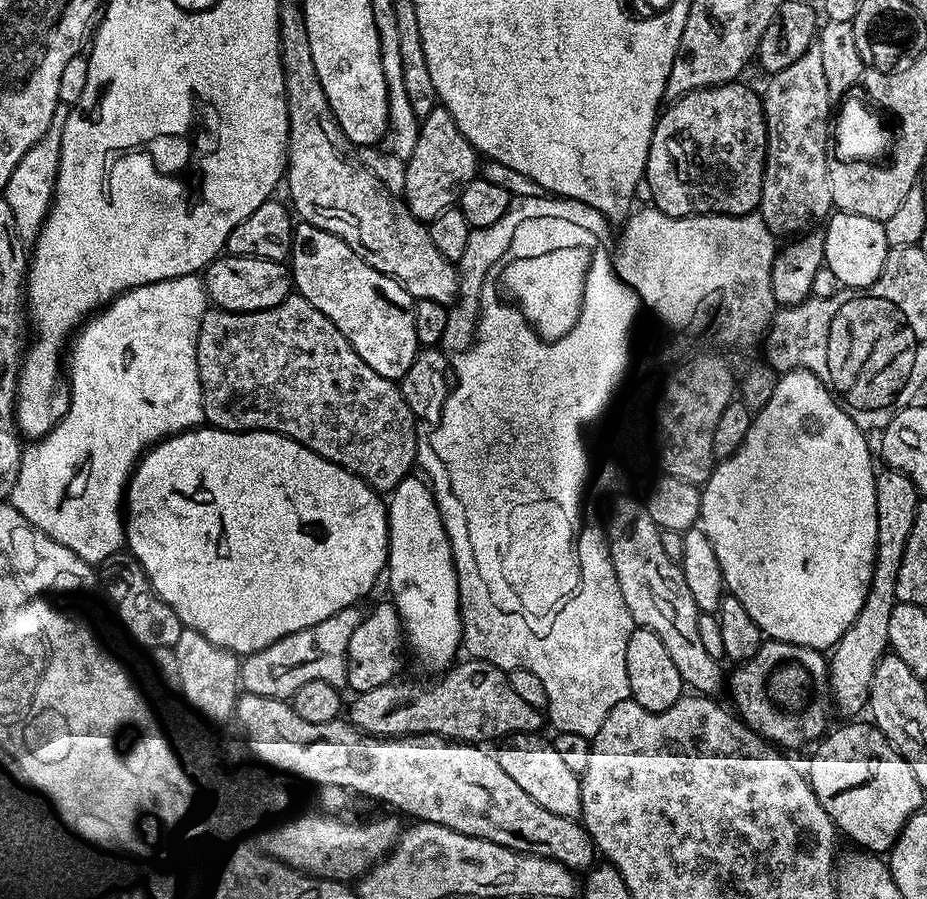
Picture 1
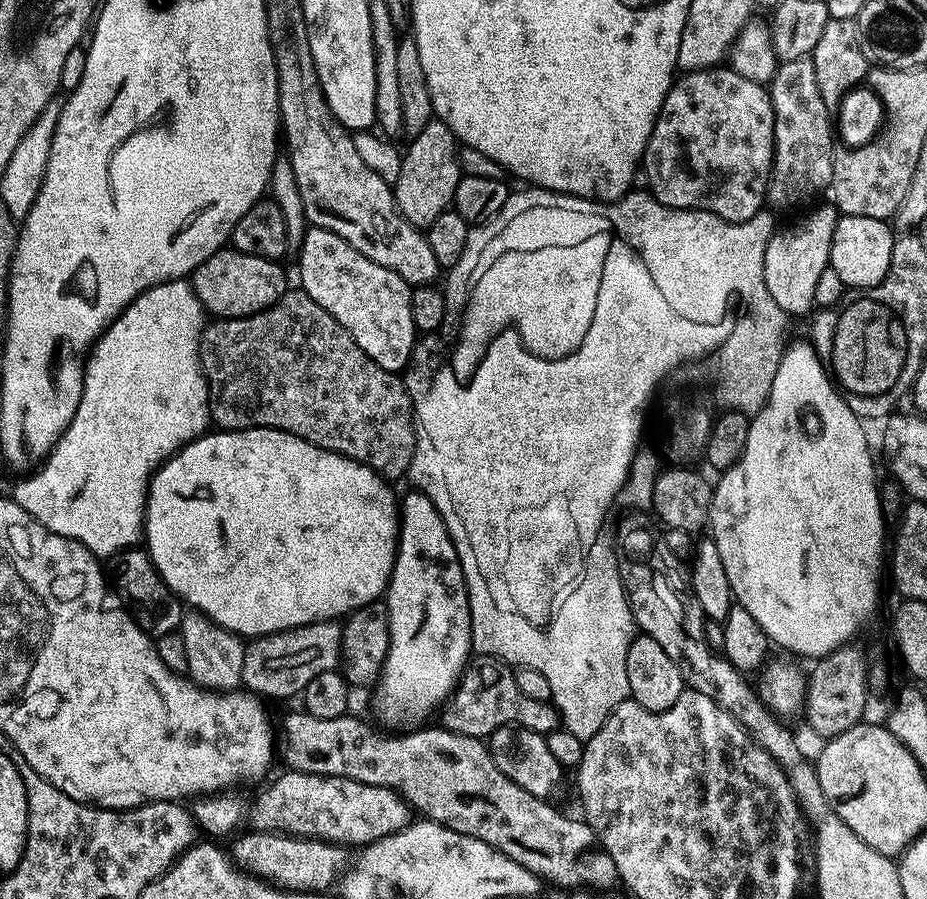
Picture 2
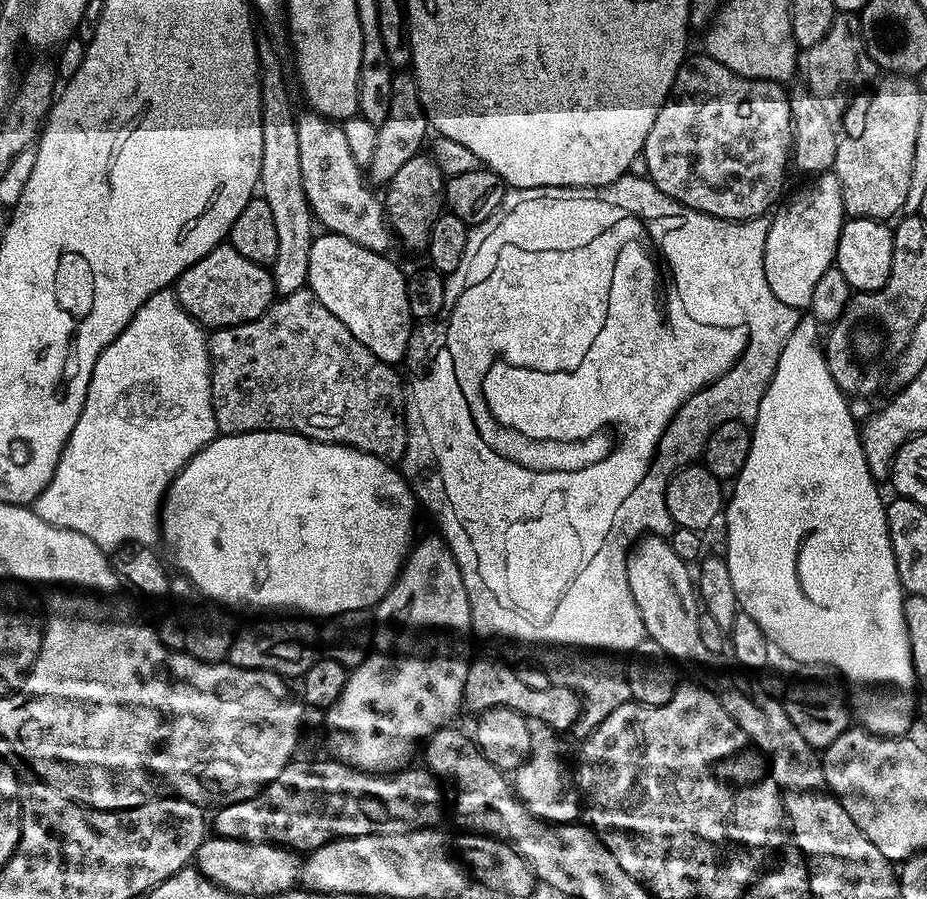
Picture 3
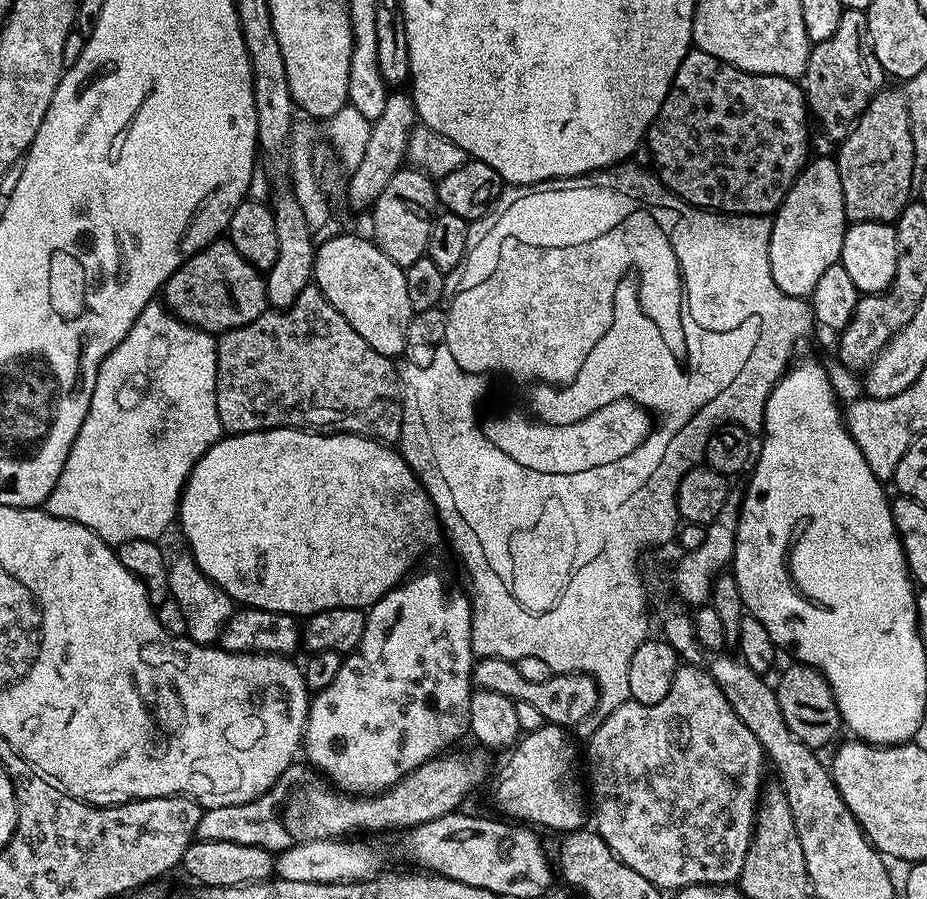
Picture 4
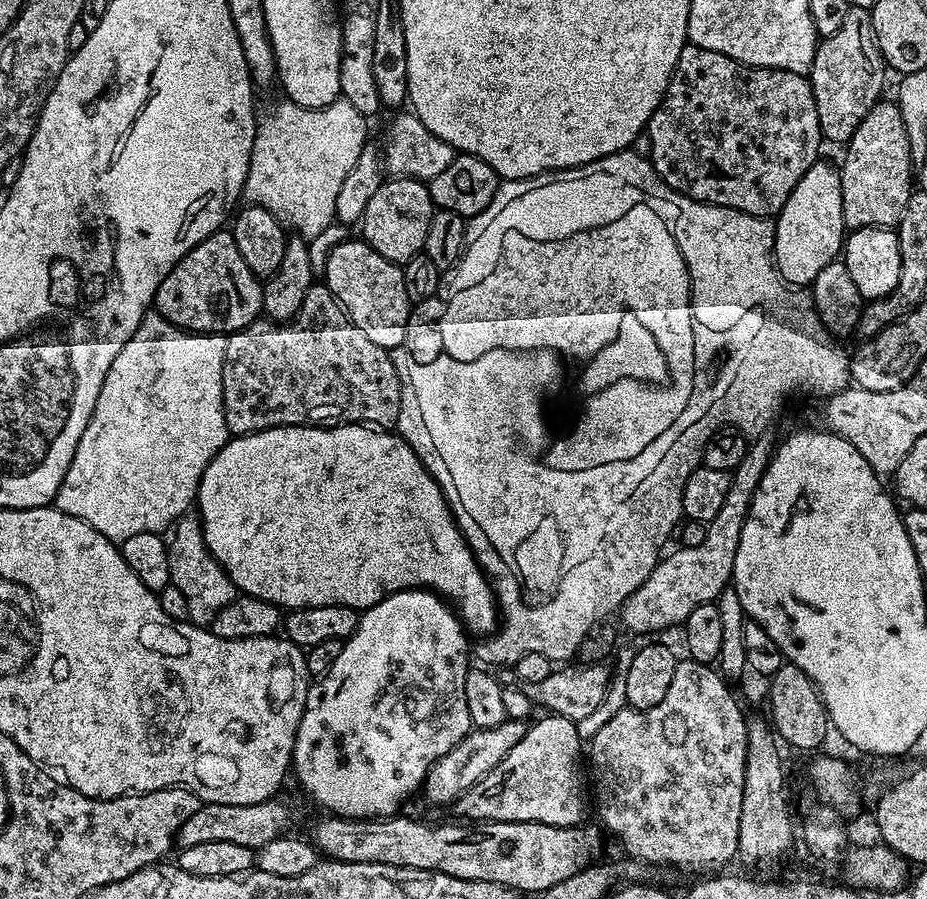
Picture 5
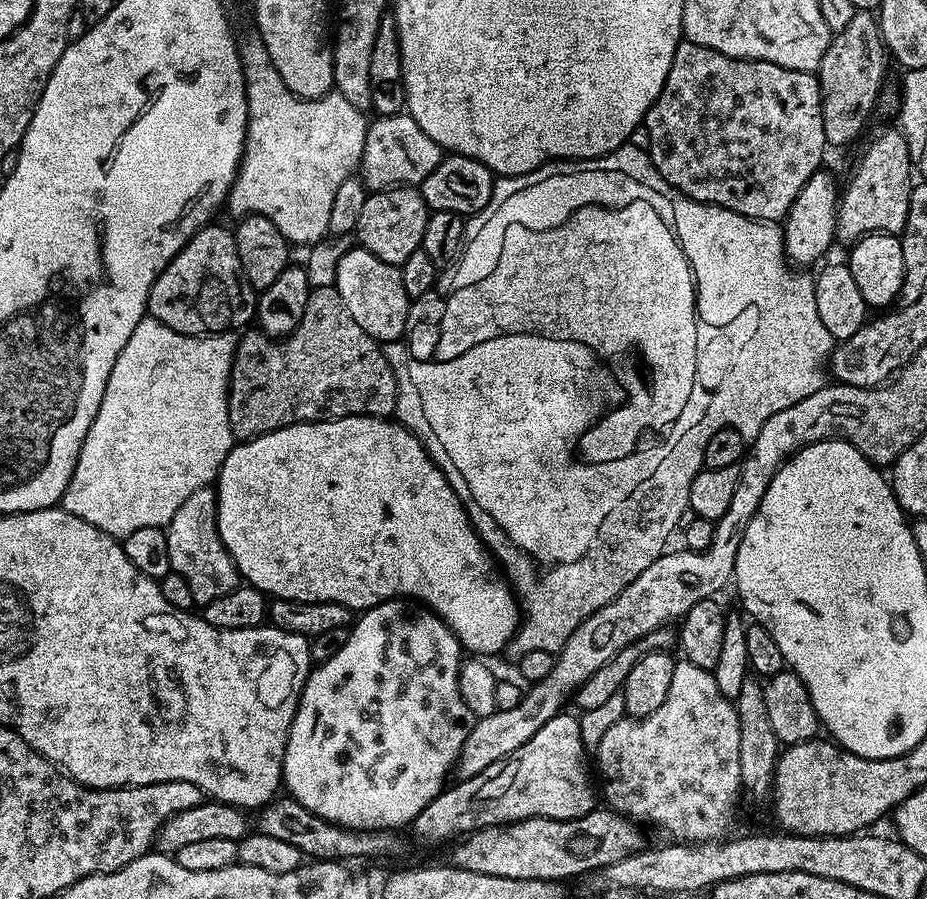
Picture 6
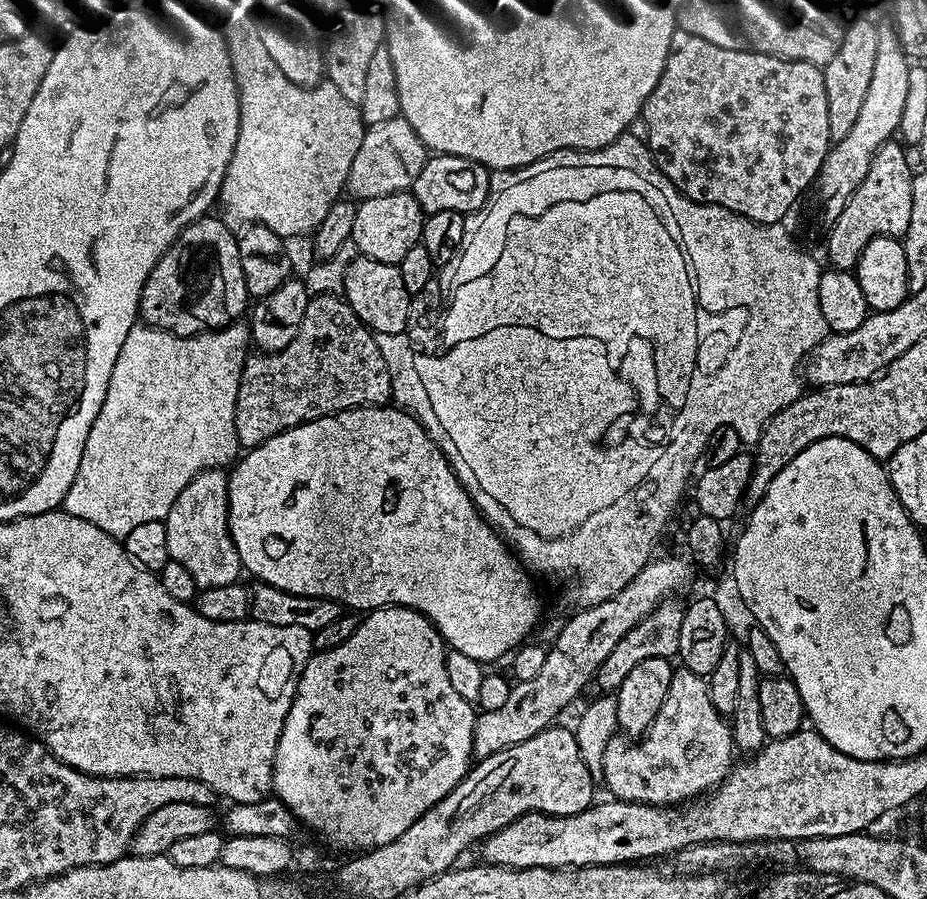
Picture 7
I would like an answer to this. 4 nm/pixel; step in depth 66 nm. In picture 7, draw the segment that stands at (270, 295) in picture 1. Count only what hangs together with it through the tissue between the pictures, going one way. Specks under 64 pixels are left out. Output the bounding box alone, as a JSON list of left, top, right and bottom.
[138,214,250,336]

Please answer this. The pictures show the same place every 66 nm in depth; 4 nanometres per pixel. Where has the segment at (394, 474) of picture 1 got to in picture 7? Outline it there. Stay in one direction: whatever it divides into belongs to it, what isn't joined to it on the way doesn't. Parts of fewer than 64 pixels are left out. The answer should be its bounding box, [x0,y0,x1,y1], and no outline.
[234,295,392,450]

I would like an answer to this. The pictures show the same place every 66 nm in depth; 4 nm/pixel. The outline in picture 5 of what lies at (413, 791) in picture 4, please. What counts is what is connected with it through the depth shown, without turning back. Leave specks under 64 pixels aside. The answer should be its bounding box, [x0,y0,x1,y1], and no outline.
[174,719,525,850]

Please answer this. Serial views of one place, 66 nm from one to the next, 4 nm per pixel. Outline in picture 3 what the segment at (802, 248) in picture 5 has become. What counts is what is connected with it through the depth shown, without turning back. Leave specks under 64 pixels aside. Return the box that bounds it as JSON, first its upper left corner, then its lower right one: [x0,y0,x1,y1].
[763,170,846,310]

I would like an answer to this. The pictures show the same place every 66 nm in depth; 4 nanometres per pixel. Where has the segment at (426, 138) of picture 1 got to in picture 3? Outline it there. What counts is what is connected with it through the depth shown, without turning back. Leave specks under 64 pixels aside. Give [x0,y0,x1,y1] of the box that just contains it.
[382,154,445,252]

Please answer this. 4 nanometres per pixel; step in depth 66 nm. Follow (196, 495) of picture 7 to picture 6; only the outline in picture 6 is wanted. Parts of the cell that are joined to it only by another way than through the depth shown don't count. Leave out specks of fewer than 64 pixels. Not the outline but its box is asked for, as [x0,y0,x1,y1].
[158,487,241,612]

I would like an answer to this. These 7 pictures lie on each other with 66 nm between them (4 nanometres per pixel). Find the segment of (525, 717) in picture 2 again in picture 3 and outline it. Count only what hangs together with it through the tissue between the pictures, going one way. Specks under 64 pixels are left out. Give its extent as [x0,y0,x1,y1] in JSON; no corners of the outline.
[464,660,580,734]

